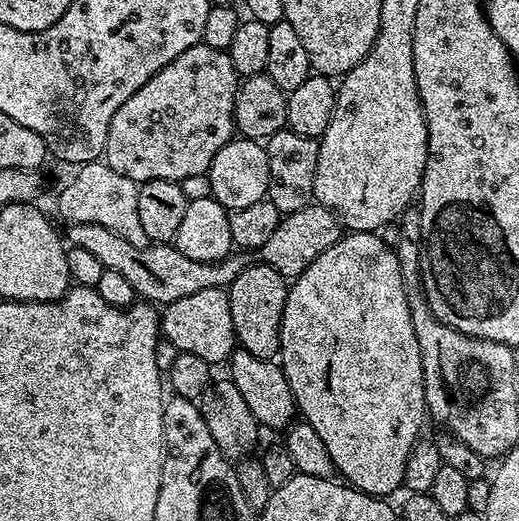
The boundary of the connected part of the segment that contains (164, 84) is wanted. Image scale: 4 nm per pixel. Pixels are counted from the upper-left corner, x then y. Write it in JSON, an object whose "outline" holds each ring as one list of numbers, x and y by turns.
{"outline":[[200,42,185,53,173,57,165,69,161,69,117,113,113,113,113,121,109,121,109,137,105,161,117,173,134,179,136,183,148,183,154,179,170,179,181,181,185,177,205,175,213,157,217,157,217,149,221,149,236,134,235,130,235,98,239,92,241,76,233,69,233,61,226,51,213,49]]}

